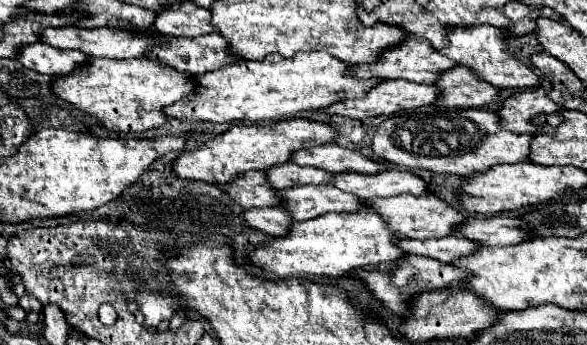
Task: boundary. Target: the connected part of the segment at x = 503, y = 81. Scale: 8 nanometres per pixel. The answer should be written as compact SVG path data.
M448 26L446 30L450 46L442 48L440 54L460 66L470 68L470 72L476 74L480 80L496 88L532 88L540 84L540 78L510 54L508 36L504 30L492 26Z

